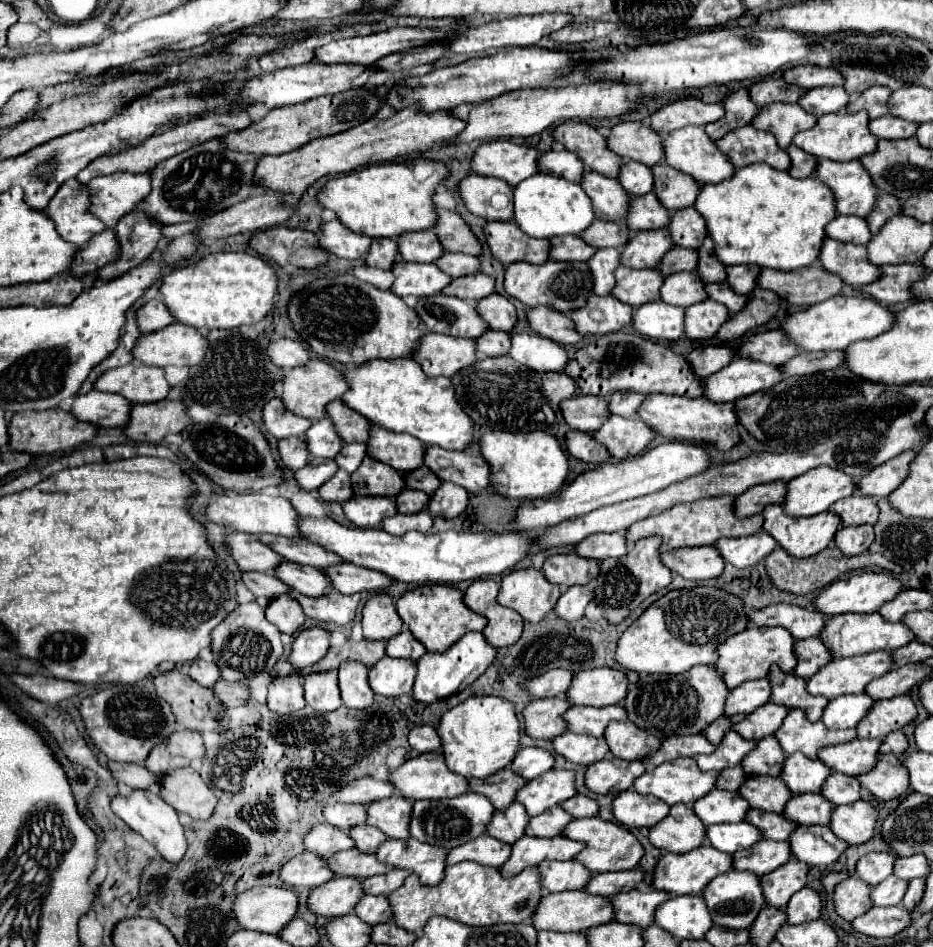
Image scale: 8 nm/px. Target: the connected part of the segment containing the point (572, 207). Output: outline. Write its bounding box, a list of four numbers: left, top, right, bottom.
[513,172,593,238]

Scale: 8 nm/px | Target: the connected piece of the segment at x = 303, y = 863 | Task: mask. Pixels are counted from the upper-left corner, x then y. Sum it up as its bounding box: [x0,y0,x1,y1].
[279,852,333,888]

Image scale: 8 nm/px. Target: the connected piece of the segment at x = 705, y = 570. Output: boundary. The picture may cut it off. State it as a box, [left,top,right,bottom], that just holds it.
[661,546,725,580]

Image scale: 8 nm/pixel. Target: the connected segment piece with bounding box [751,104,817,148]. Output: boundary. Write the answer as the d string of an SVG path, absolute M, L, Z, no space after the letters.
M769 104L769 108L761 108L757 112L751 126L771 132L777 138L777 144L787 148L797 132L813 128L815 122L817 118L807 114L799 104Z

